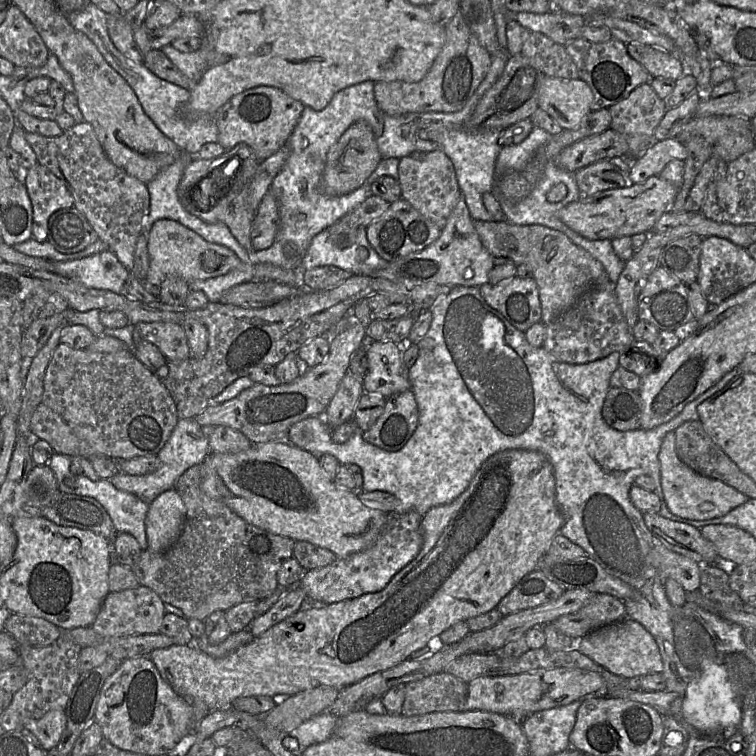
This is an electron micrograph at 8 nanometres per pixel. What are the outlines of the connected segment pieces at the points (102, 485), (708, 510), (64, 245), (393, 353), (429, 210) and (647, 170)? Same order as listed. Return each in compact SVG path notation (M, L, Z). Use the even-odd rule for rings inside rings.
M83 474L73 477L74 486L68 486L64 482L63 486L59 486L59 490L94 498L108 513L116 533L131 534L137 540L141 550L147 550L145 518L149 504L132 493L115 488L107 479L92 481Z
M668 432L658 454L662 492L669 511L681 518L710 520L726 515L748 501L748 497L721 480L693 471L678 457L675 449L675 432Z
M76 208L63 209L48 220L47 242L62 254L74 254L99 240L86 217Z
M375 341L368 348L367 359L368 368L362 380L364 392L381 394L387 398L411 390L409 368L403 361L403 345L392 341Z
M433 150L421 156L402 157L399 159L397 181L401 188L401 198L443 230L452 210L462 197L449 157L441 150Z
M676 139L653 142L642 155L634 158L627 172L627 181L629 184L643 183L648 178L659 175L671 160L685 161L687 154L685 144Z

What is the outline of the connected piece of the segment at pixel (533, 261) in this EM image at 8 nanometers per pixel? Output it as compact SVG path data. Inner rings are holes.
M474 220L480 240L495 265L525 264L538 287L541 322L547 325L572 307L589 288L610 284L602 264L587 251L573 244L562 232L541 225L516 225L508 221Z

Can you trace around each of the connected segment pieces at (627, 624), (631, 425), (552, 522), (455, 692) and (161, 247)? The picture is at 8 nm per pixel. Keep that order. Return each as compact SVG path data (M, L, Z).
M629 618L591 631L576 642L573 649L579 650L602 668L626 680L638 681L650 674L661 674L664 669L654 637L641 624Z
M610 387L601 414L611 428L628 431L640 427L641 411L642 402L638 391Z
M523 449L500 451L483 462L467 488L456 499L447 504L434 506L423 515L420 524L423 543L419 553L412 561L398 571L381 591L363 594L359 597L329 604L322 608L300 609L271 627L261 636L254 638L249 644L239 647L223 658L216 658L205 652L201 652L192 643L189 645L172 645L167 648L156 649L148 657L159 671L161 677L171 686L178 696L190 705L193 705L195 702L202 702L210 712L219 709L231 709L232 702L241 697L268 696L274 699L280 699L322 685L333 686L340 690L364 677L398 665L413 652L426 647L433 637L439 636L452 625L460 621L467 621L469 618L479 616L496 608L498 603L524 576L537 568L541 558L546 554L551 540L559 534L563 522L564 516L555 500L555 477L549 460L537 451Z
M446 672L409 682L405 684L401 715L464 711L467 693L468 684Z
M160 219L153 223L147 233L149 270L146 281L159 286L171 276L186 282L214 278L236 269L242 262L229 248L211 243L181 223Z

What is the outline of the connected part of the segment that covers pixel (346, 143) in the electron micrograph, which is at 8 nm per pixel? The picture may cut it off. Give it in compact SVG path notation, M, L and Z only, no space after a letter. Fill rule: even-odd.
M364 121L355 122L344 131L327 153L322 175L322 192L341 196L355 191L364 185L381 159L372 127Z

